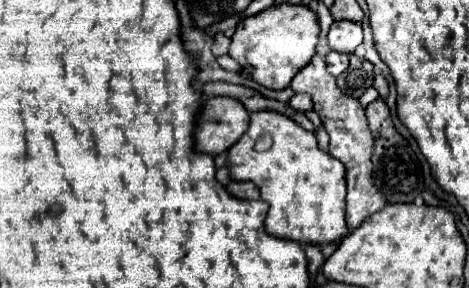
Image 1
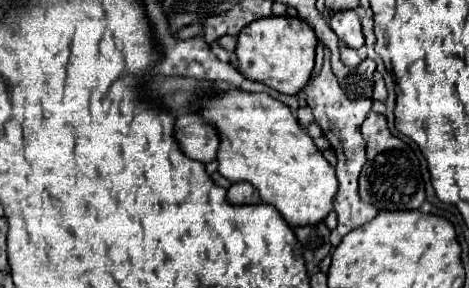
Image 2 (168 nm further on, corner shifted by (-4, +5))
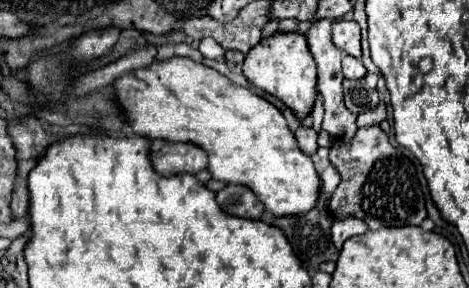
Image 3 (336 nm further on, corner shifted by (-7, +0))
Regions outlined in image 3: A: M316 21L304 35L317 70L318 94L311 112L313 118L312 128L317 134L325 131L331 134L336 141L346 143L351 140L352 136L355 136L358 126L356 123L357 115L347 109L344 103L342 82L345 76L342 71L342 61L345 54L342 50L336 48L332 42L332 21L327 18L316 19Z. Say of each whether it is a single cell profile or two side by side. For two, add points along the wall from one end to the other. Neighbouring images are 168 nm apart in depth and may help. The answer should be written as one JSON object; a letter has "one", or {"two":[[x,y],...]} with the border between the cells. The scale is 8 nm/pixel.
{"A":{"two":[[318,88],[324,110],[321,120],[321,128],[323,130]]}}

